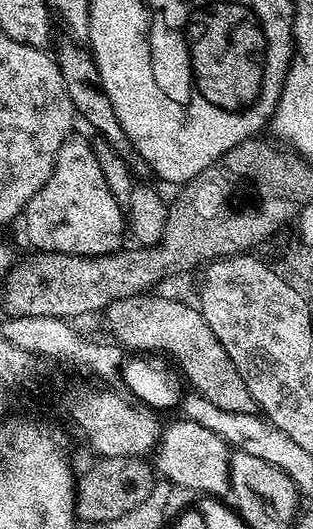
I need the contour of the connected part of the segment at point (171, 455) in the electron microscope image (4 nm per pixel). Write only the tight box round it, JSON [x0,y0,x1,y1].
[151,417,230,496]

